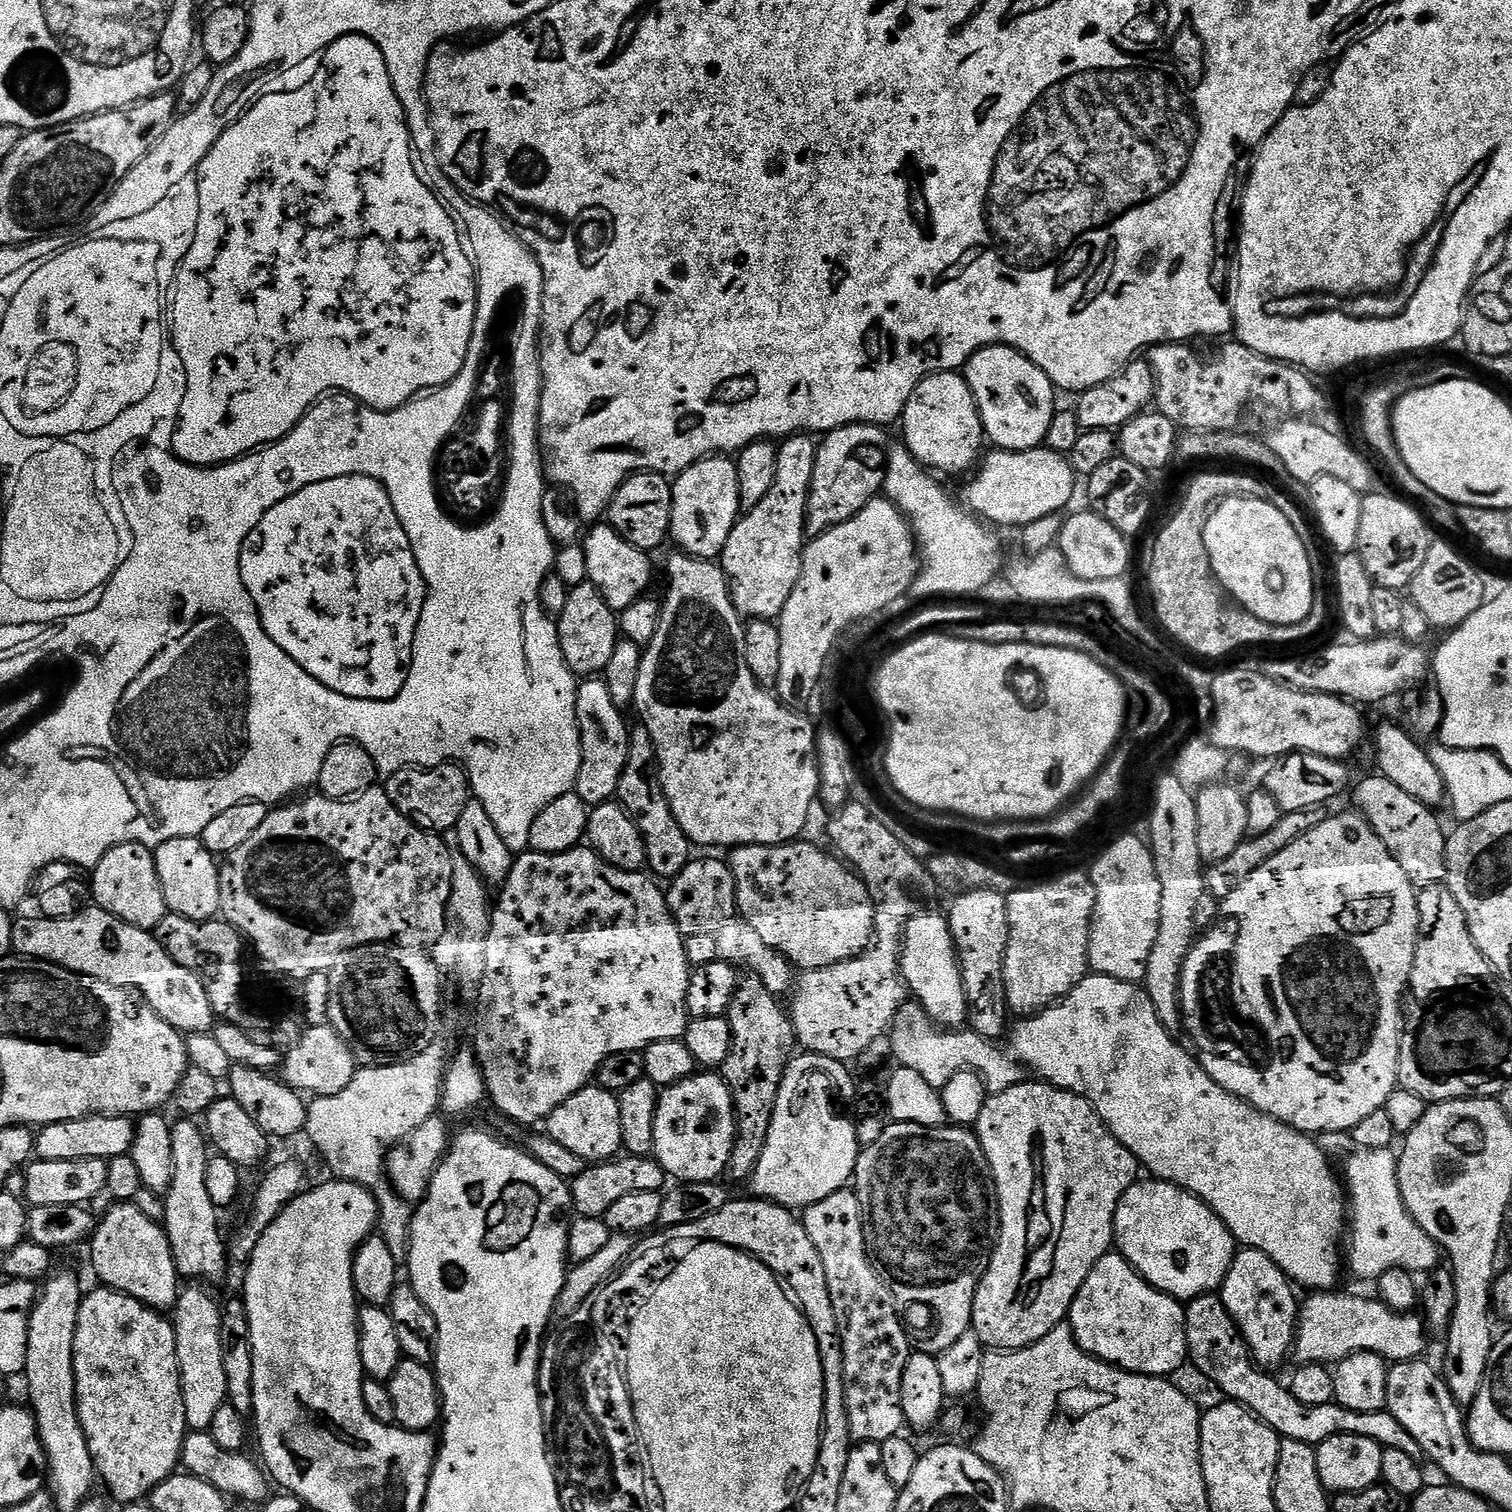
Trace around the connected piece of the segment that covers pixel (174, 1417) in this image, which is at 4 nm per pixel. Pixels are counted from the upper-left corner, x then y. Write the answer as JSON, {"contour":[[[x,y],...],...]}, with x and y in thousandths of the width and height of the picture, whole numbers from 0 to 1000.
{"contour":[[[66,851],[64,853],[54,859],[52,877],[49,880],[50,932],[64,977],[67,979],[69,978],[75,991],[84,996],[95,993],[104,981],[117,973],[122,950],[126,945],[123,940],[123,930],[120,927],[114,874],[74,852]]]}

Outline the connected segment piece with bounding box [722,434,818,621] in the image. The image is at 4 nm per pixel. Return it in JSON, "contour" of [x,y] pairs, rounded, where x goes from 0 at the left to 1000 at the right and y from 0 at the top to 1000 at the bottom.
{"contour":[[[536,288],[521,289],[513,297],[515,311],[509,327],[507,327],[501,335],[494,337],[487,344],[485,351],[483,351],[483,356],[480,356],[478,375],[484,387],[485,401],[490,408],[495,411],[513,411],[517,406],[522,393],[525,393],[525,388],[528,388],[533,359],[532,343],[534,339],[540,296],[540,292]]]}

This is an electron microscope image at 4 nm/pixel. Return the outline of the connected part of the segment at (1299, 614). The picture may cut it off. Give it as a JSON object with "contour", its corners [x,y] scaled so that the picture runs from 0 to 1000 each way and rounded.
{"contour":[[[813,328],[799,341],[796,360],[804,386],[829,409],[843,414],[856,414],[865,409],[872,396],[866,364],[848,337],[837,331]]]}

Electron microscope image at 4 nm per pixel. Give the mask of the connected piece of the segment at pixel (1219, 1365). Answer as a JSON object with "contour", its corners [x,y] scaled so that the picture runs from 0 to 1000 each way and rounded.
{"contour":[[[800,856],[785,860],[783,866],[784,872],[784,890],[786,899],[802,915],[805,915],[810,921],[813,927],[821,929],[830,934],[837,943],[840,943],[850,952],[858,952],[866,956],[877,954],[880,950],[903,950],[911,954],[915,958],[921,958],[923,960],[935,964],[939,970],[943,964],[940,956],[935,952],[917,933],[912,934],[899,934],[893,933],[885,928],[875,929],[874,930],[864,930],[864,927],[858,927],[856,925],[854,917],[847,913],[843,913],[841,907],[831,902],[825,892],[825,888],[821,885],[813,866],[807,860],[806,856]]]}

